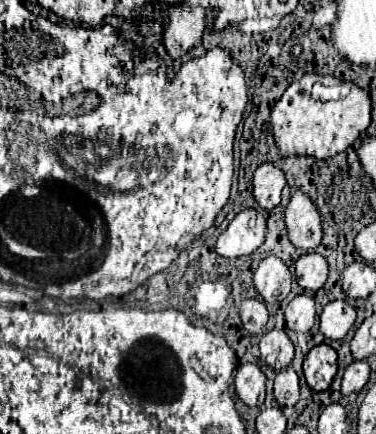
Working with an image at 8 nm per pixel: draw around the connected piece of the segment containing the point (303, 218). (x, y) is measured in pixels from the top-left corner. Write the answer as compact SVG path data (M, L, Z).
M296 190L284 210L284 224L290 242L304 252L312 252L322 240L320 214L314 202L300 190Z

